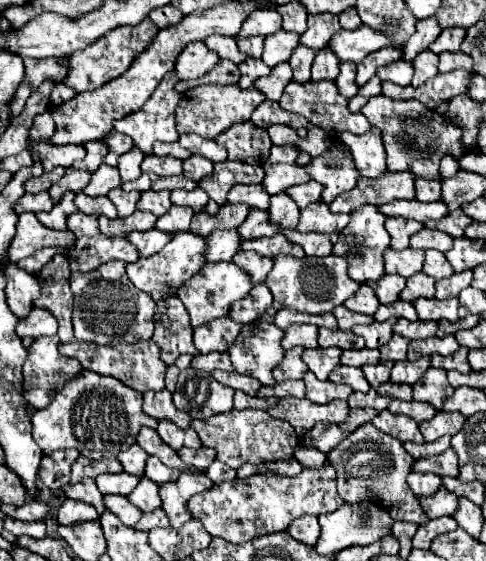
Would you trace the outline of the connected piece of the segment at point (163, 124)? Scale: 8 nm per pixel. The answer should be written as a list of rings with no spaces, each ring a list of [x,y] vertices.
[[[169,72],[163,80],[161,80],[161,84],[157,86],[157,90],[153,92],[153,96],[145,102],[145,106],[141,108],[141,110],[137,110],[137,112],[133,112],[131,116],[127,116],[127,118],[121,118],[121,120],[117,120],[115,122],[115,130],[117,132],[121,132],[121,134],[127,134],[127,136],[131,136],[133,138],[133,144],[145,154],[145,156],[149,156],[149,154],[153,154],[153,142],[175,142],[177,138],[179,138],[179,134],[175,132],[175,106],[177,106],[177,102],[179,102],[179,92],[175,92],[175,82],[177,82],[179,78],[173,74],[173,72]]]

